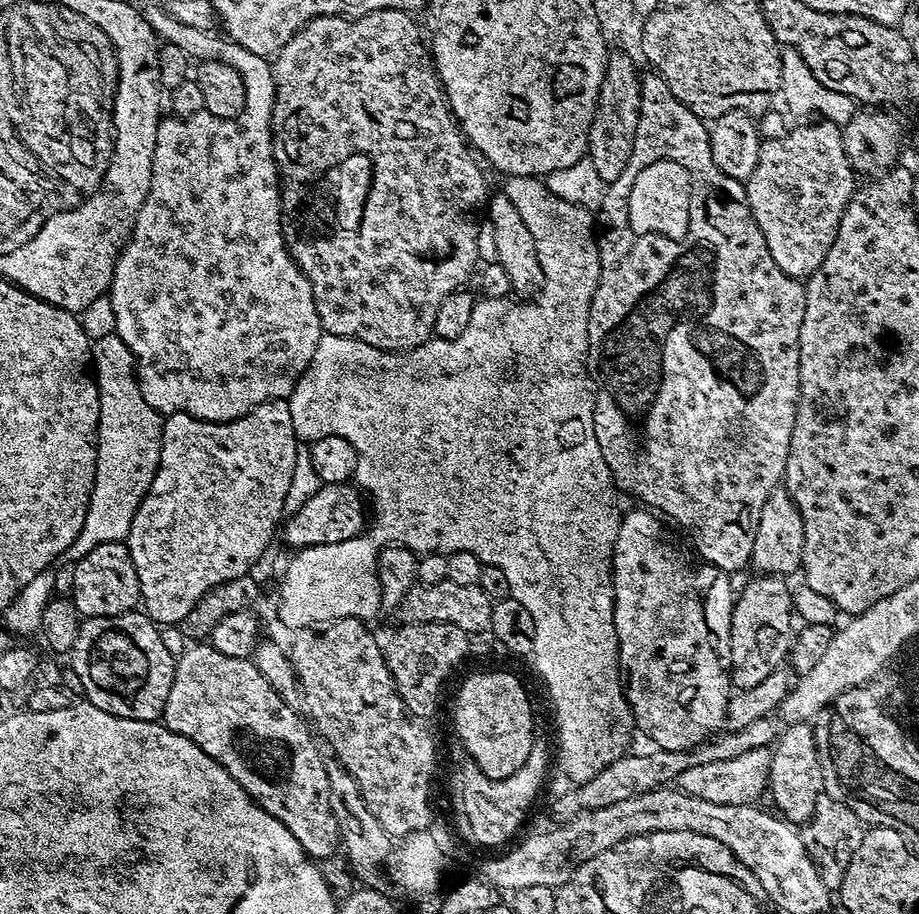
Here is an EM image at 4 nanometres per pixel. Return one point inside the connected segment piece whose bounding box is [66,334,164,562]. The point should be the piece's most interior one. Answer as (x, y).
(129, 434)

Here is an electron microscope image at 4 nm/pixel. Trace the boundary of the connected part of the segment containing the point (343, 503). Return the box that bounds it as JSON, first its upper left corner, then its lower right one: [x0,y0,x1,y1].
[282,483,366,550]

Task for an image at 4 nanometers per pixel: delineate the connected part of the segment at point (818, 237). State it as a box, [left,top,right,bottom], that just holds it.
[744,119,858,278]

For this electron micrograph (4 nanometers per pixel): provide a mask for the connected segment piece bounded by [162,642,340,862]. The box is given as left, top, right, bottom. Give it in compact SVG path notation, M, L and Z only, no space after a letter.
M196 642L184 649L176 661L174 682L166 697L166 710L162 717L164 727L182 738L190 738L218 766L222 766L250 794L250 798L266 814L278 818L302 846L307 856L319 862L328 856L335 856L340 844L338 822L330 810L330 778L328 764L316 749L317 737L306 723L305 717L293 705L287 704L262 678L258 666L251 659L230 658L212 648L211 643Z

